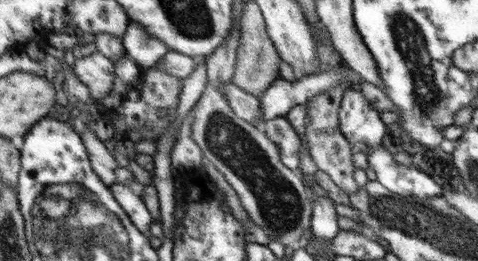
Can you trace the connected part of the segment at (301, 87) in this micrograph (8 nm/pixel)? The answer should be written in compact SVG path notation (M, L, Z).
M349 69L347 72L326 72L299 77L295 83L289 83L285 79L277 79L260 96L261 118L263 121L275 119L281 115L287 115L294 105L307 103L311 96L325 92L331 87L336 87L340 79L348 79L357 85L361 77Z

